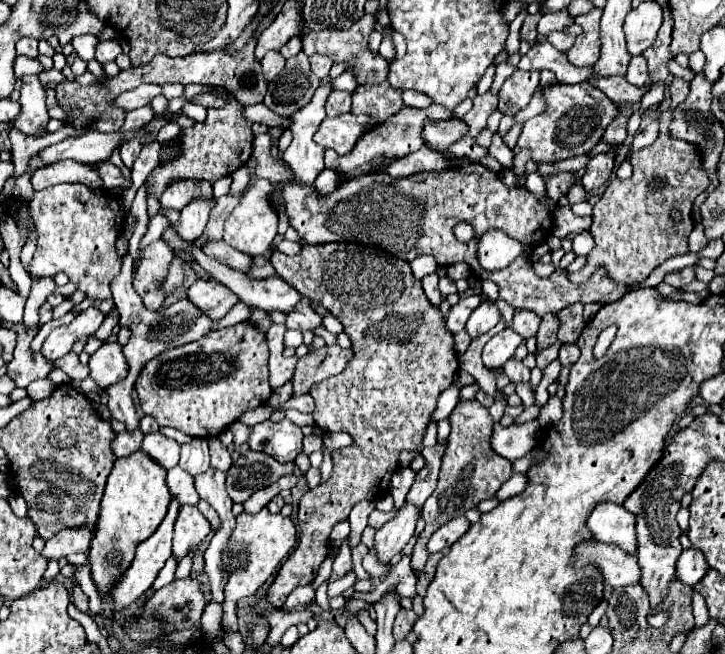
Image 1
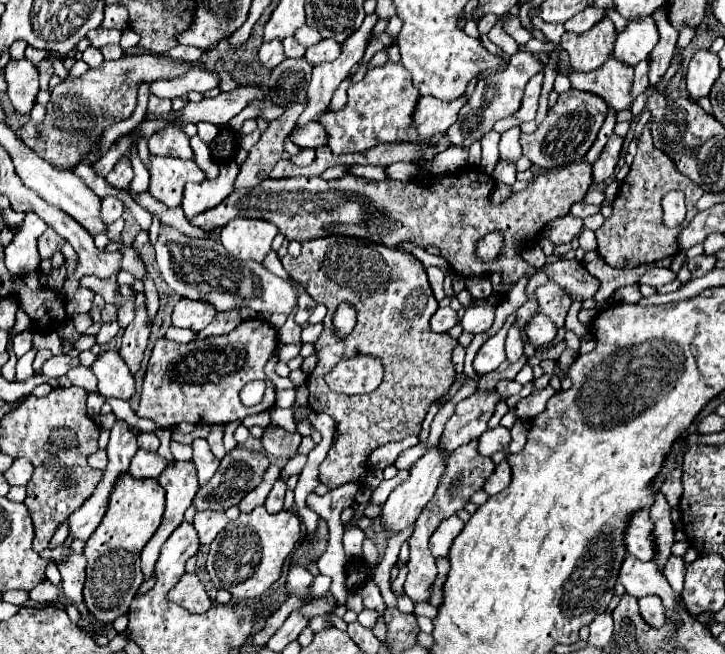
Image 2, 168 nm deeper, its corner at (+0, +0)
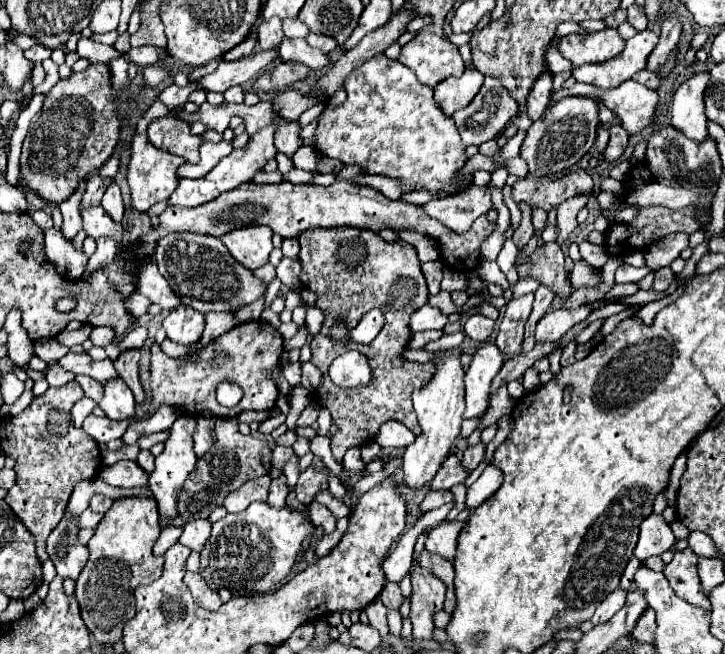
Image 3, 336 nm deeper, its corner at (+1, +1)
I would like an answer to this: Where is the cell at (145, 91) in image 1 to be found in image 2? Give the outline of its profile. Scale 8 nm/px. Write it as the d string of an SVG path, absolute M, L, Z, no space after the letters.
M193 69L191 73L183 73L181 77L175 77L173 81L153 81L151 83L151 93L157 97L167 97L175 99L191 91L205 93L209 89L219 87L219 79L213 71L203 71L203 69Z

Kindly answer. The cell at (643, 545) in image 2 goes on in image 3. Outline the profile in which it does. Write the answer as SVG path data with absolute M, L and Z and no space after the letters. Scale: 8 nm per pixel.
M652 512L642 524L640 524L640 538L634 550L634 556L644 562L650 556L660 556L662 552L670 550L670 546L676 542L670 526L666 524L666 520Z

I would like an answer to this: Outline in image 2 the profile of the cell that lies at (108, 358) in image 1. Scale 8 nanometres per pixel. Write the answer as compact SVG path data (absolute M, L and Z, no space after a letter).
M113 349L103 351L93 363L91 371L99 381L99 395L103 395L105 399L117 397L129 401L133 397L135 379L129 373L129 367L125 367L125 361L119 357L117 351Z

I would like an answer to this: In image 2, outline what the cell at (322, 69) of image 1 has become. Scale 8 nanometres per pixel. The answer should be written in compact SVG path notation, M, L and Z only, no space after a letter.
M321 39L321 43L317 43L317 45L307 49L305 59L311 65L317 65L317 63L323 63L323 61L333 61L335 57L339 57L339 53L341 53L341 45L337 41Z

